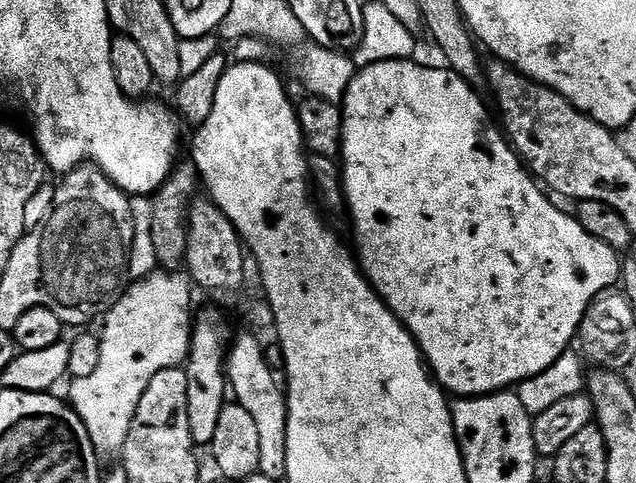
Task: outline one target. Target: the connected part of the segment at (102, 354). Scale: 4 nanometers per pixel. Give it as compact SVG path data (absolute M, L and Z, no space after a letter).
M152 272L147 277L132 281L130 284L116 297L115 301L112 302L110 310L107 311L105 317L102 319L103 322L103 335L98 335L97 345L99 348L99 359L97 360L97 368L93 368L93 372L89 376L84 378L76 378L70 384L71 386L71 398L69 397L69 405L74 410L75 415L83 421L85 428L89 432L91 442L94 444L96 451L103 452L108 450L109 453L118 455L123 449L125 440L129 436L129 428L131 427L131 421L137 410L137 404L149 380L153 376L157 376L157 372L162 370L173 370L184 365L185 359L189 353L189 325L187 326L187 306L183 303L183 298L179 295L179 282L174 278L174 273L171 272Z

